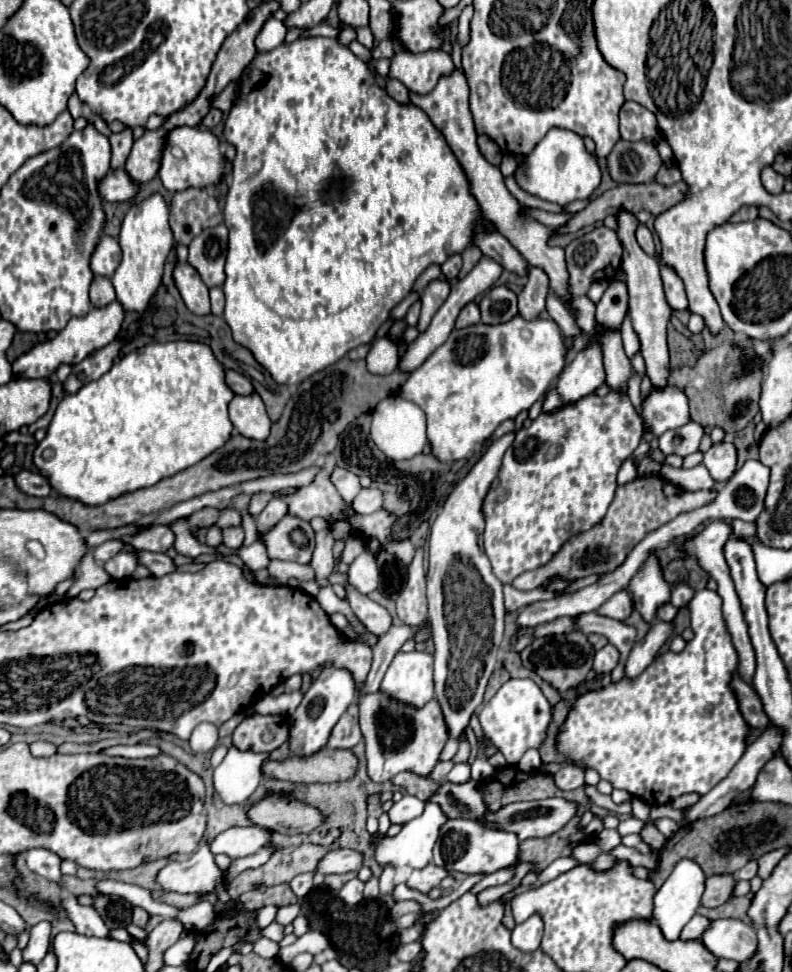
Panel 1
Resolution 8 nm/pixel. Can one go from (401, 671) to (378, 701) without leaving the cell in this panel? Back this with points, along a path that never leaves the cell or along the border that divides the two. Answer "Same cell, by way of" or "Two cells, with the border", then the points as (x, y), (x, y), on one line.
Two cells, with the border (380, 689), (389, 694), (389, 696), (395, 697), (397, 700), (407, 704), (415, 705), (417, 708), (422, 708), (429, 700), (435, 697)

